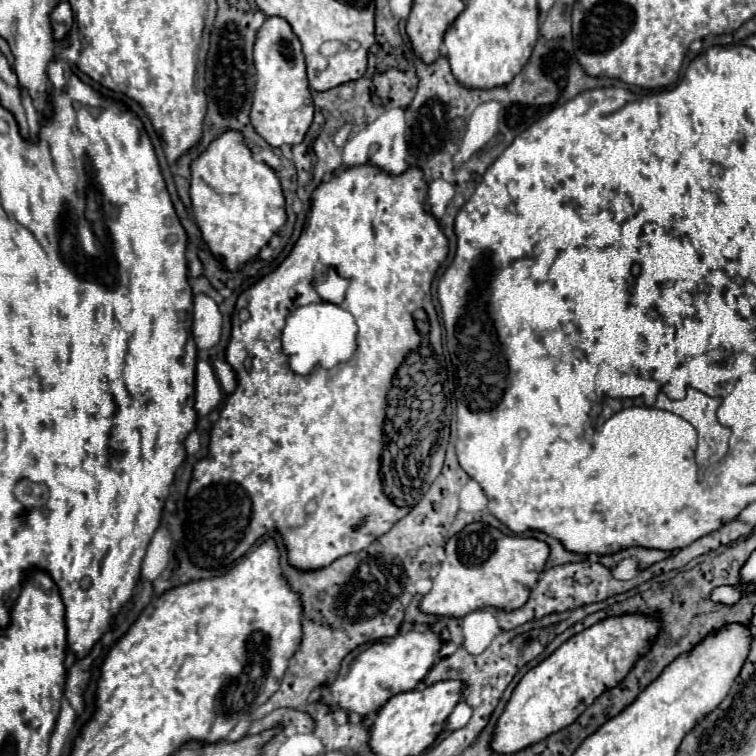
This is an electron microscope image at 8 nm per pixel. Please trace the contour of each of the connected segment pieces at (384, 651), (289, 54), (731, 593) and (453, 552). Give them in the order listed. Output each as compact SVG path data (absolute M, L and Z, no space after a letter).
M411 630L407 634L397 634L381 642L367 642L365 646L359 646L343 660L337 678L329 686L335 706L345 710L347 714L359 716L365 716L371 710L379 710L389 698L413 690L427 676L435 662L435 656L441 650L441 644L443 642L439 634L435 634L433 630Z
M267 18L255 40L255 70L257 84L251 108L251 124L273 148L283 144L297 146L303 142L305 132L313 120L313 100L305 76L305 60L301 44L291 26L283 18Z
M721 586L721 588L715 588L713 592L713 600L715 602L725 602L725 604L733 604L739 600L739 590L737 588L731 588L731 586Z
M473 522L449 538L445 554L433 578L433 590L421 600L421 610L427 614L461 618L487 606L505 610L521 608L549 558L549 546L537 538L507 536L485 522Z

